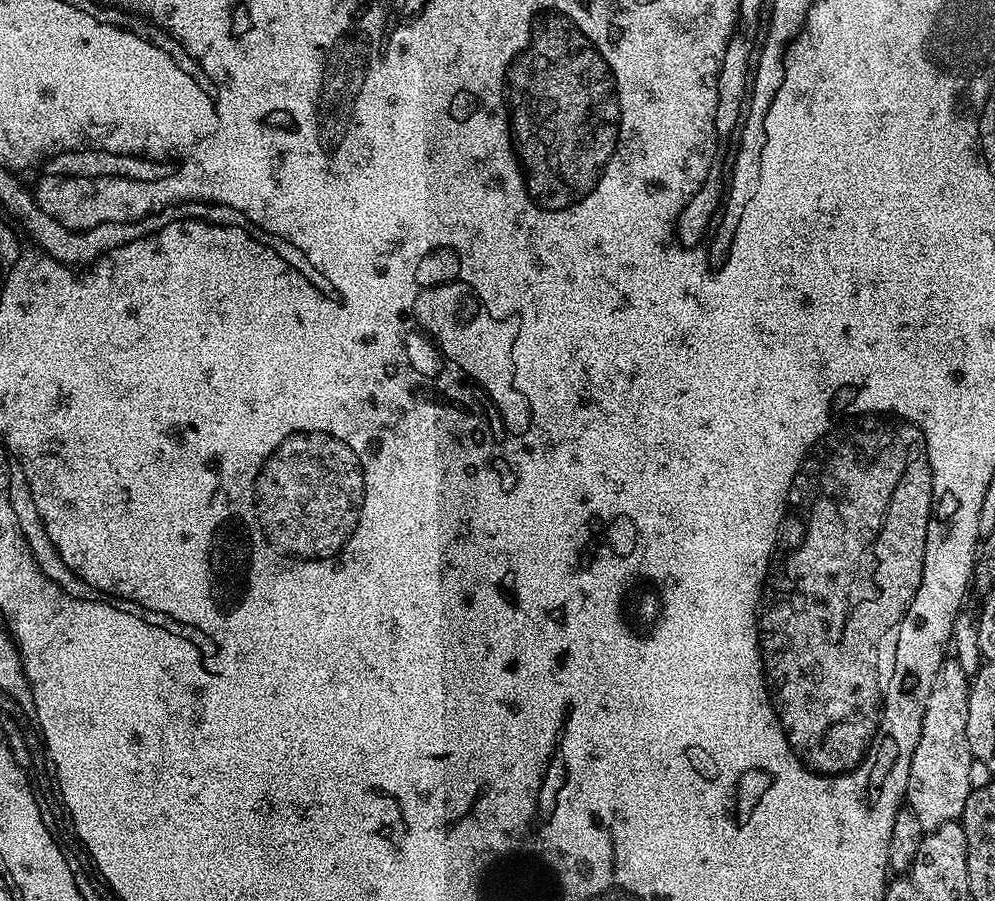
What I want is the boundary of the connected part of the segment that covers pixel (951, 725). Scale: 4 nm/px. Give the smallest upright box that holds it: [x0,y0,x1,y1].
[906,658,974,833]

